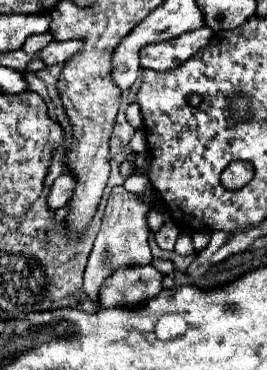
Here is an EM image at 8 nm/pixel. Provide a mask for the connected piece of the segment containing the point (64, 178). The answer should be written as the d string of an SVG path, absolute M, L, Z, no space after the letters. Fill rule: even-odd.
M64 172L62 176L58 176L56 182L52 184L50 194L48 194L48 200L46 200L48 210L58 210L58 208L62 208L62 206L68 202L68 198L72 196L74 186L76 186L76 180L74 180L72 174Z

